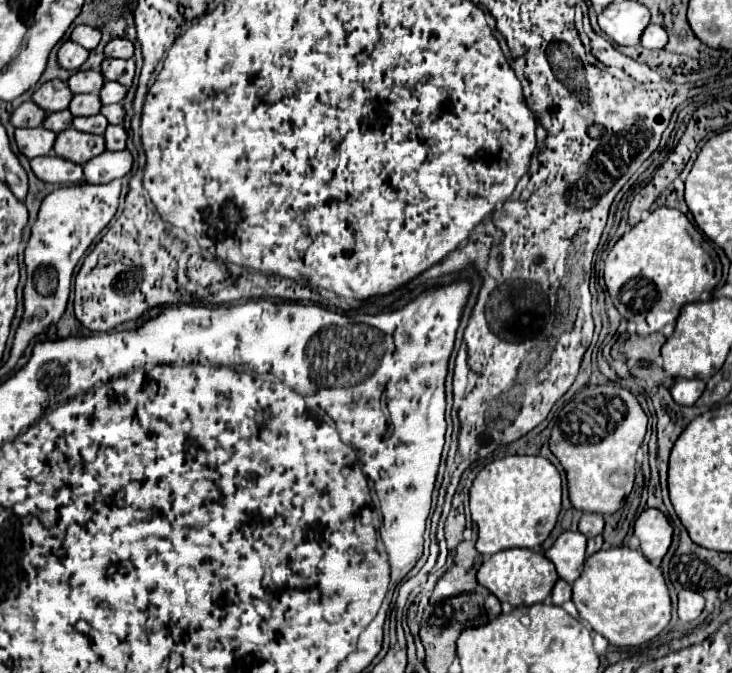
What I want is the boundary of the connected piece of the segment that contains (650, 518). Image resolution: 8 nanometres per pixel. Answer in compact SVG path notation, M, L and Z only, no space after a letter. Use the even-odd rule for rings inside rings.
M646 508L634 526L634 534L640 540L640 550L654 566L660 566L666 556L672 544L672 532L674 530L668 518L656 508Z

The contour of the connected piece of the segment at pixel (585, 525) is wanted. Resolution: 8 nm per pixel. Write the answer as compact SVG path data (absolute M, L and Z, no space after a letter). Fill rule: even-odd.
M584 514L580 518L580 532L586 538L594 538L602 534L602 530L604 530L604 518L600 514Z

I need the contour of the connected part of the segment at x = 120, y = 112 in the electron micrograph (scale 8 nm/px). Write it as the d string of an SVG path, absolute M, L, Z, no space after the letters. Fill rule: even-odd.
M110 104L110 106L102 106L102 114L108 118L110 124L122 124L126 118L126 110L122 104Z

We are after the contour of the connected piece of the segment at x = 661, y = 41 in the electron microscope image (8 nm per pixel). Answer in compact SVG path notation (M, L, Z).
M650 24L644 34L642 34L642 42L640 42L644 48L648 50L660 50L668 44L668 34L664 32L664 28L660 28L658 24Z

